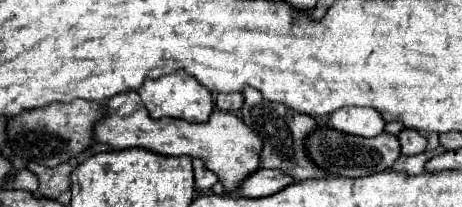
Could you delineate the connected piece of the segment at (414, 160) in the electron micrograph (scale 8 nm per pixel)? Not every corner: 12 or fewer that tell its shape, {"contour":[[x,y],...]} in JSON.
{"contour":[[438,146],[434,152],[420,156],[400,156],[390,170],[406,176],[422,174],[424,164],[432,156],[442,154]]}

